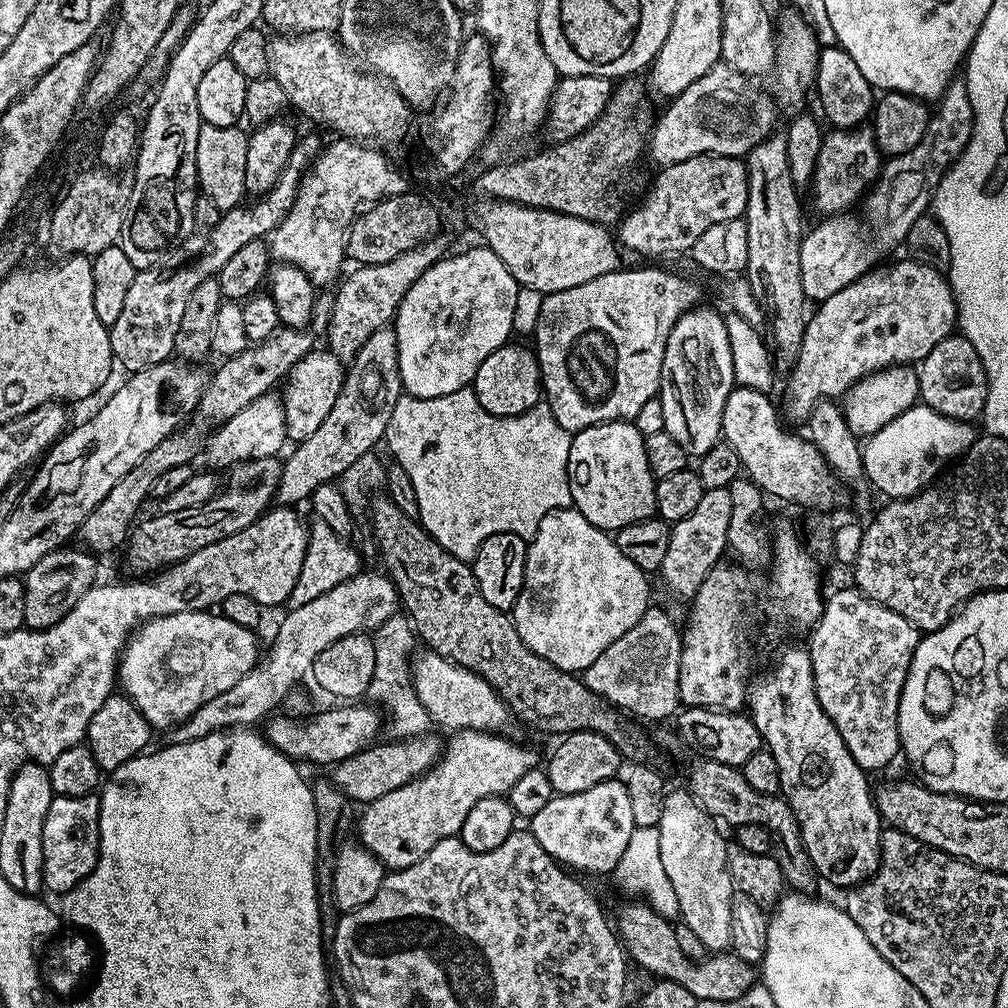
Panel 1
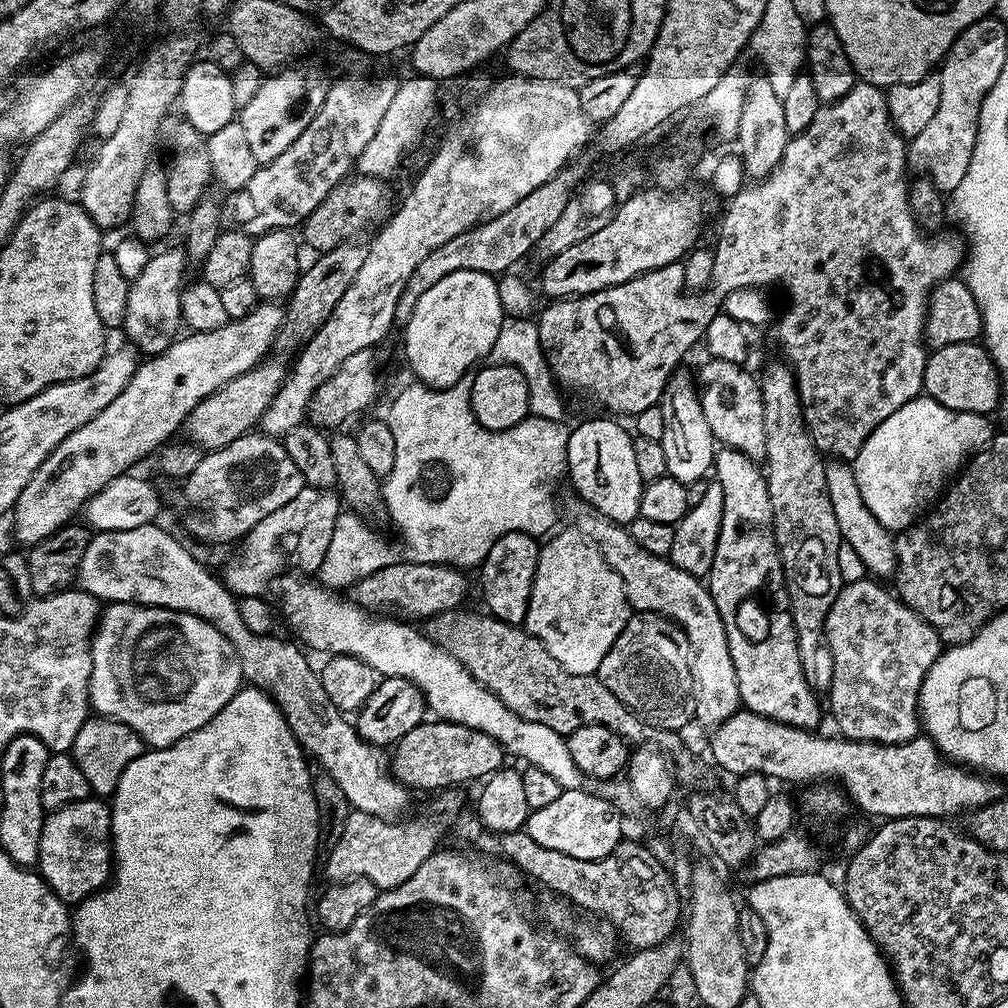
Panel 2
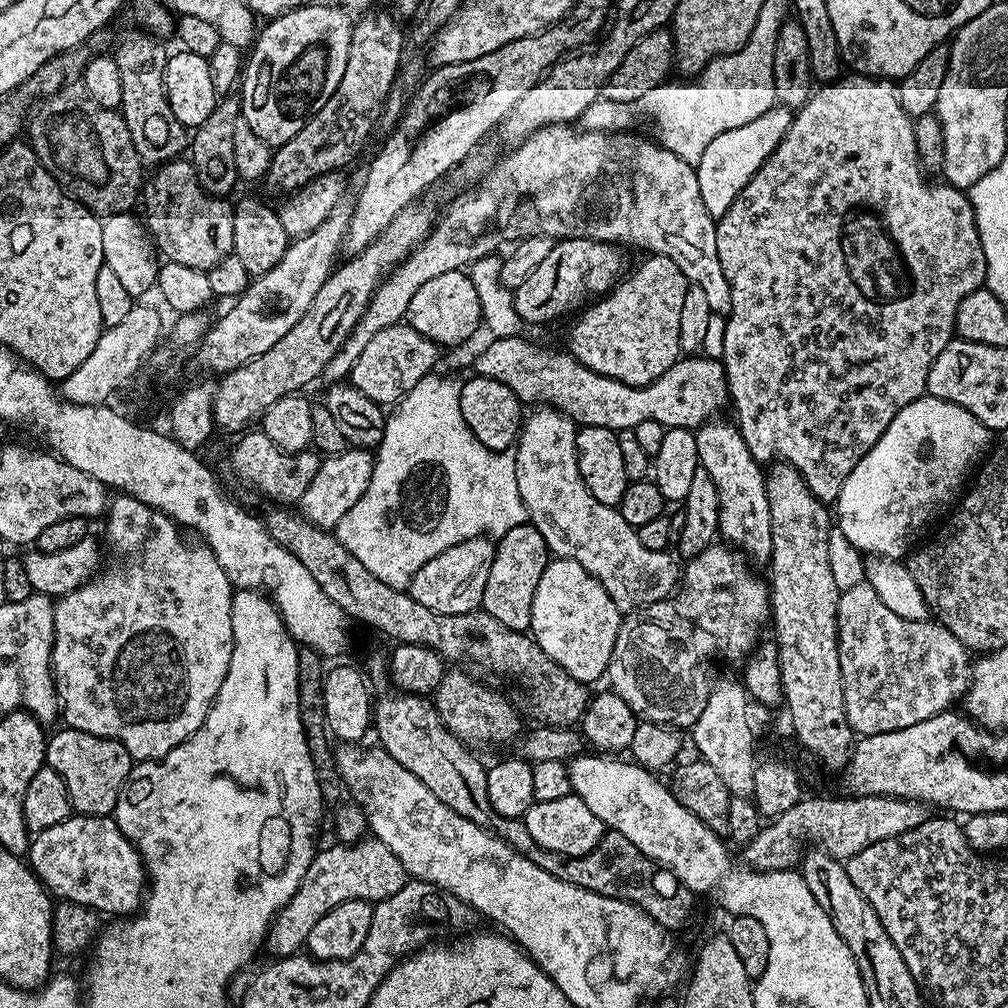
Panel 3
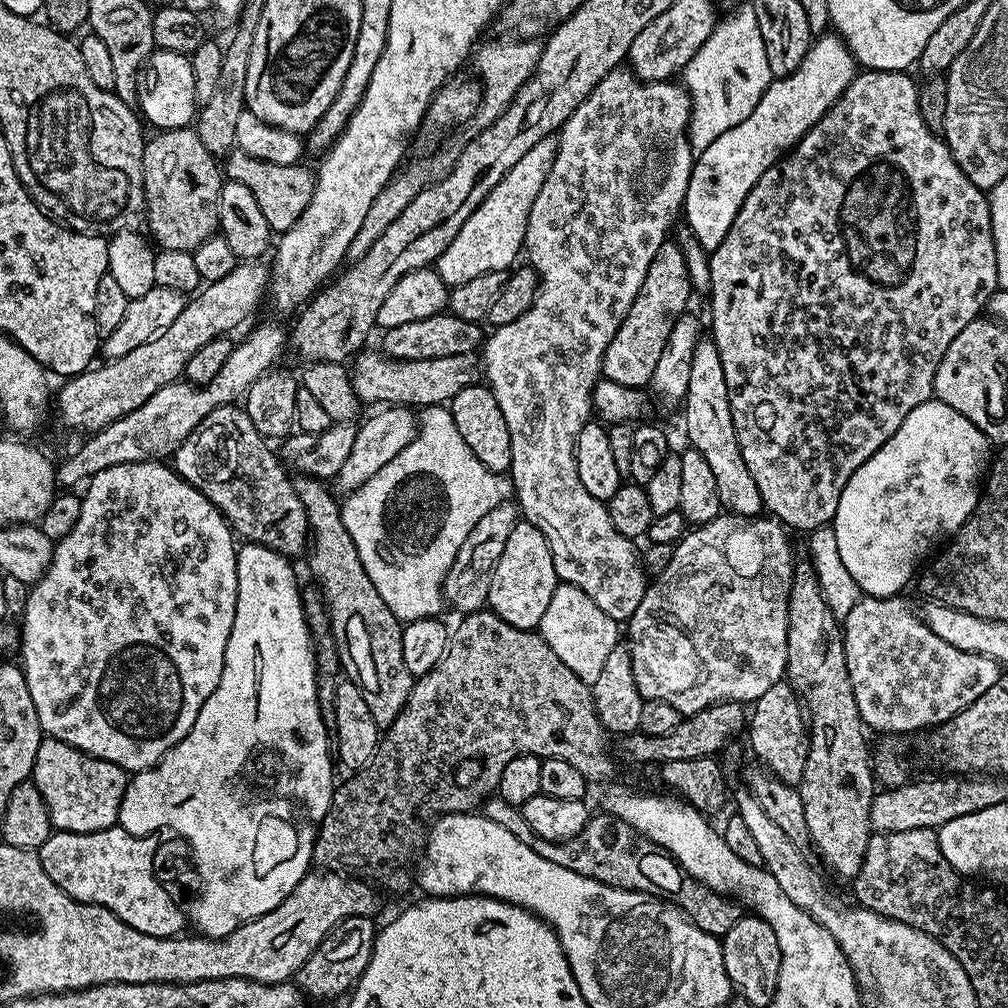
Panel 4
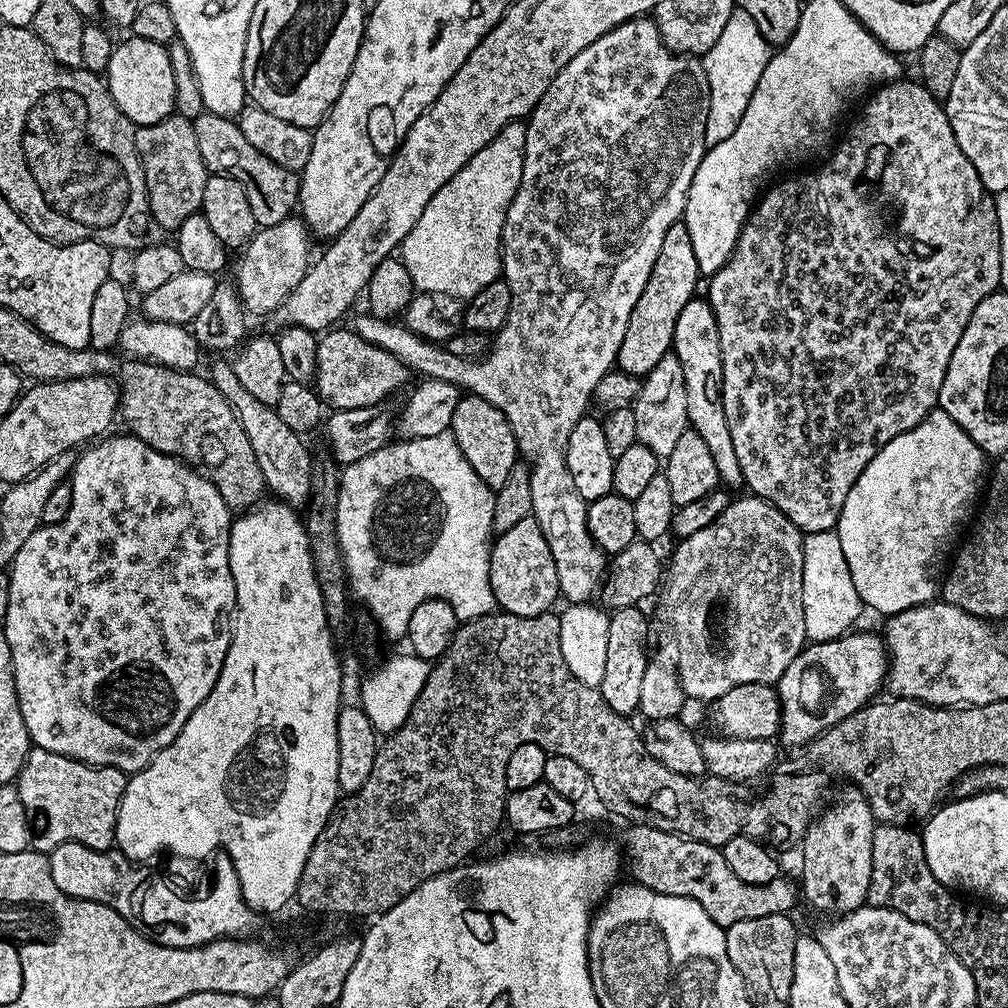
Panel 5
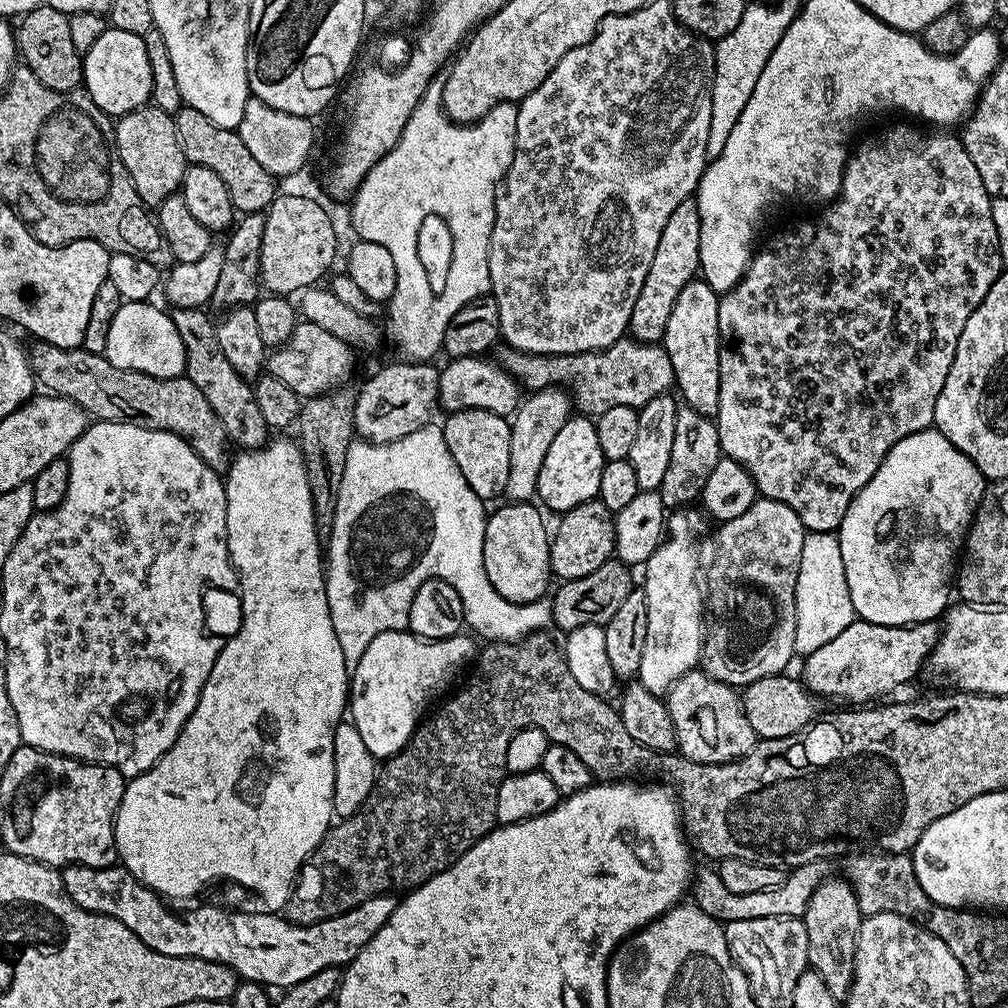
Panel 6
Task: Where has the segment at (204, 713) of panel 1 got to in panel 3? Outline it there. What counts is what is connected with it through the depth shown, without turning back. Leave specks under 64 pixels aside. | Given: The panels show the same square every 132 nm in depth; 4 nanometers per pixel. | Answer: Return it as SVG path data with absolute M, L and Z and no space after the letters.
M475 536L466 542L458 542L458 546L450 546L450 550L442 550L408 583L406 591L414 598L414 602L422 602L422 606L430 606L438 614L466 614L477 611L483 605L486 594L486 578L490 578L490 566L494 566L496 540L487 536Z

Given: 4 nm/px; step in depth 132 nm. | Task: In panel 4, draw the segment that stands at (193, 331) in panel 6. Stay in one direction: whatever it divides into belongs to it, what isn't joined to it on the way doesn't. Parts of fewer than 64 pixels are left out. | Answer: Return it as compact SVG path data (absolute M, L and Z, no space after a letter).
M301 475L292 480L292 485L306 508L310 533L308 568L328 607L341 669L347 679L360 686L376 727L386 730L398 718L402 706L406 706L414 683L410 670L406 670L406 658L402 658L402 622L382 602L382 594L374 590L374 582L370 582L362 558L358 558L354 538L350 538L350 530L344 525L341 501L332 497L328 489L331 487L323 480Z

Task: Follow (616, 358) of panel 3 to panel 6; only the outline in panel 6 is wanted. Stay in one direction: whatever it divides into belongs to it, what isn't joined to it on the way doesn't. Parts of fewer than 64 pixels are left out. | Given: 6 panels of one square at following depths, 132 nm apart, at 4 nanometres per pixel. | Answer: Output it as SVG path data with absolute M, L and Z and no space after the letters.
M689 198L678 202L674 214L670 214L666 226L662 226L662 238L658 238L658 250L654 250L654 262L650 262L650 270L646 274L646 282L642 282L642 290L638 290L638 298L634 302L634 310L628 323L631 335L642 344L655 344L663 341L666 322L670 322L670 310L674 310L674 302L678 302L678 294L697 275L700 266L700 215L695 199Z

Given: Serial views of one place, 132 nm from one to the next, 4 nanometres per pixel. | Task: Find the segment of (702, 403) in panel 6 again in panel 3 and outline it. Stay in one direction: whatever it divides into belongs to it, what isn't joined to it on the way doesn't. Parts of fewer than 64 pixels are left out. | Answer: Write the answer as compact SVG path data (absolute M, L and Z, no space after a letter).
M713 418L695 429L700 466L714 478L714 486L720 495L719 535L749 561L771 561L770 502L764 485L765 469L761 461L750 454L750 446L746 446L739 427L731 419L720 419Z

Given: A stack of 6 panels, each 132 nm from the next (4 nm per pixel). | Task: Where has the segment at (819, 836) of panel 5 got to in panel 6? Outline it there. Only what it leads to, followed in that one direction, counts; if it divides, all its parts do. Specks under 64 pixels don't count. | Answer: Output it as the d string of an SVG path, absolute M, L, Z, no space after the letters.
M829 878L823 880L814 892L814 898L806 906L803 922L806 926L806 942L808 943L808 962L811 971L817 972L826 982L830 994L838 1001L848 999L854 978L854 958L856 943L860 933L861 914L856 891L847 879Z

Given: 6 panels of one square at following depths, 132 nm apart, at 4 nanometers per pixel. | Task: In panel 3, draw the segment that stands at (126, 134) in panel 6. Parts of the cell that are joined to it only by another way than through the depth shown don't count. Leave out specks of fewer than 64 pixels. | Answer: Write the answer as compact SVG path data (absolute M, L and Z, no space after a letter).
M176 158L153 171L142 188L142 208L148 211L146 217L147 233L165 261L173 260L194 270L209 272L218 262L233 255L234 246L234 208L227 199L209 196L196 183L196 172L188 158Z

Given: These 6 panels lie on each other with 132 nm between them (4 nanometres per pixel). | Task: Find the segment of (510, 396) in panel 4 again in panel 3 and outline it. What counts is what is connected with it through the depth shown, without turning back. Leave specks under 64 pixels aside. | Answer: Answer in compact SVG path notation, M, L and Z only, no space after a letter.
M537 407L529 411L523 421L514 448L516 457L516 473L518 474L518 494L522 494L522 502L526 506L530 523L542 534L549 553L562 560L576 560L584 567L610 594L610 598L620 608L621 613L635 612L645 604L653 604L659 600L667 600L677 591L682 580L682 572L674 561L668 557L667 551L646 550L642 542L638 542L636 529L622 518L619 507L598 502L594 494L586 490L586 482L582 482L578 470L578 454L576 453L577 425L572 419L563 416L555 408Z

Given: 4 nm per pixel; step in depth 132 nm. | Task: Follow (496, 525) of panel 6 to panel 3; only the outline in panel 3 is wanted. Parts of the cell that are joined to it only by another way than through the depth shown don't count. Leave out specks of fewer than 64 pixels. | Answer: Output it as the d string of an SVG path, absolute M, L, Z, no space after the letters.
M532 523L519 524L514 526L514 530L506 530L506 534L496 540L494 566L490 566L490 578L486 578L483 611L498 618L502 626L510 626L510 630L527 633L532 627L534 590L538 590L542 570L546 570L549 559L546 542Z

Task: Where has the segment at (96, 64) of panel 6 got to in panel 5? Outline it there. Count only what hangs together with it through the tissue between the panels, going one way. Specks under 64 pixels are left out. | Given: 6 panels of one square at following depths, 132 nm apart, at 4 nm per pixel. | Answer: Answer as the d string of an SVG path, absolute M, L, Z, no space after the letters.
M129 35L115 45L110 54L110 66L106 73L108 93L114 98L118 110L137 126L162 122L173 115L176 106L174 66L165 45L150 42L146 38Z

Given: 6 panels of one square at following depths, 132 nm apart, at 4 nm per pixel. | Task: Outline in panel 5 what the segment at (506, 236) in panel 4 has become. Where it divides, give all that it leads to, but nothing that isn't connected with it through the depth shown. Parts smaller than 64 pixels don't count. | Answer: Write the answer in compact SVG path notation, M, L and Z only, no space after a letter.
M524 120L507 124L430 198L430 206L422 210L422 218L418 218L402 245L402 259L413 289L440 298L457 296L467 302L499 279L503 271L500 235L510 202L522 182L527 129Z

